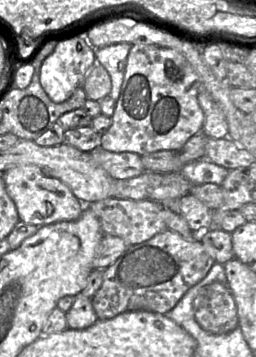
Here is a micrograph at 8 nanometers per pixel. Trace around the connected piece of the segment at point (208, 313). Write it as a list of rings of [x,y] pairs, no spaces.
[[[221,282],[202,288],[194,300],[194,316],[204,330],[216,335],[229,333],[239,326],[233,294]]]

